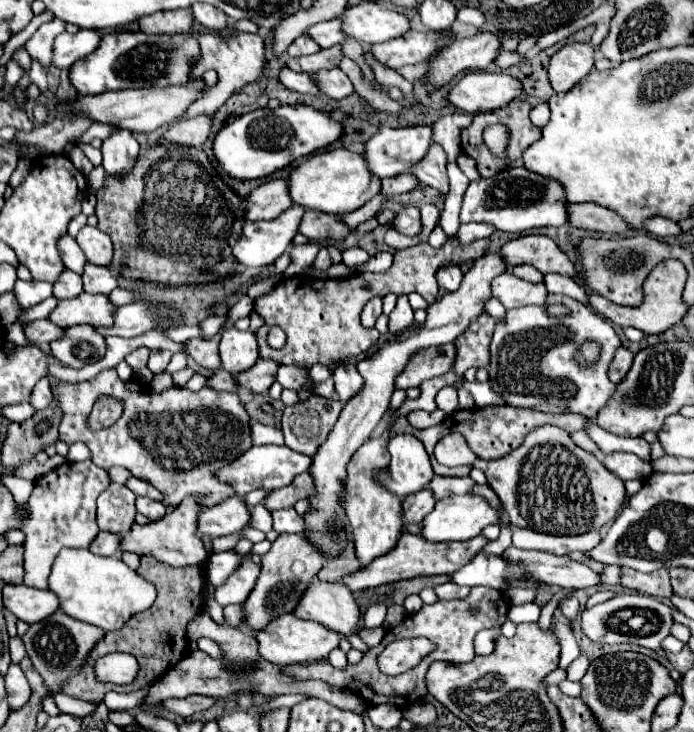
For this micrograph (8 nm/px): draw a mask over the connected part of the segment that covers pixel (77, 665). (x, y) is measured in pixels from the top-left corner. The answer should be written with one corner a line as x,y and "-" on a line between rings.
58,610
52,616
48,616
46,620
38,622
38,624
32,624
28,628
28,632
22,636
22,640
26,644
28,658
32,660
32,666
36,668
36,672
44,680
44,686
52,694
58,694
64,688
66,680
80,672
80,668
84,666
90,650
96,646
98,640
102,640
104,634
106,632
102,628
96,628
96,626
80,622
80,620
72,620
62,610

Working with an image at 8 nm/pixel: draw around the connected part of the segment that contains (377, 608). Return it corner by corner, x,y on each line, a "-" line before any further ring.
373,604
365,612
363,620
365,628
376,628
383,624
387,614
384,604

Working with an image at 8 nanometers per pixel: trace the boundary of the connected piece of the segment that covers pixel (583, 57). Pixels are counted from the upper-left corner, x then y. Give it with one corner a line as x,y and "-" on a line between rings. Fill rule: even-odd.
582,42
566,44
550,58
548,74
552,88
558,94
568,92
592,68
594,68
594,48
590,44
582,44

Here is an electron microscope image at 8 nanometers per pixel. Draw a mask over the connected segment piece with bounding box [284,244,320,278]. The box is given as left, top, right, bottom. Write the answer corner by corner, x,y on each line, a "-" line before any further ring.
304,244
304,246
292,246
290,248
290,258
292,258
292,264
288,266
288,270
284,272
286,278
292,278
292,276
300,276
304,272
304,268
308,268
316,254
318,254
320,246
316,244

